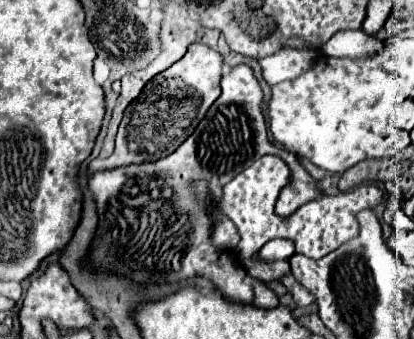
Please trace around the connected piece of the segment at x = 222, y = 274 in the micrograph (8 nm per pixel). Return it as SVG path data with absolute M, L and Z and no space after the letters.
M248 64L234 66L228 74L222 76L222 94L218 100L210 106L206 116L202 118L200 126L192 132L192 136L180 144L170 156L150 162L150 164L136 164L136 166L124 166L114 168L106 172L92 174L88 188L94 196L96 208L98 208L98 228L94 232L90 250L84 260L84 274L114 274L120 278L126 278L130 282L148 286L148 284L164 284L164 282L180 282L180 280L192 280L194 276L206 278L228 302L236 304L248 304L256 308L271 309L279 305L279 298L262 282L248 276L238 264L230 264L230 254L222 254L214 244L210 242L210 218L204 214L202 208L198 208L192 192L188 190L188 182L192 180L206 180L212 192L212 198L218 200L218 194L222 192L222 186L230 182L242 168L248 168L248 164L256 162L258 158L266 154L280 156L294 174L294 184L290 184L284 194L278 198L278 214L292 214L298 206L318 200L324 196L324 190L320 188L320 182L312 178L306 168L298 162L298 158L274 146L268 140L268 124L262 110L262 88Z

